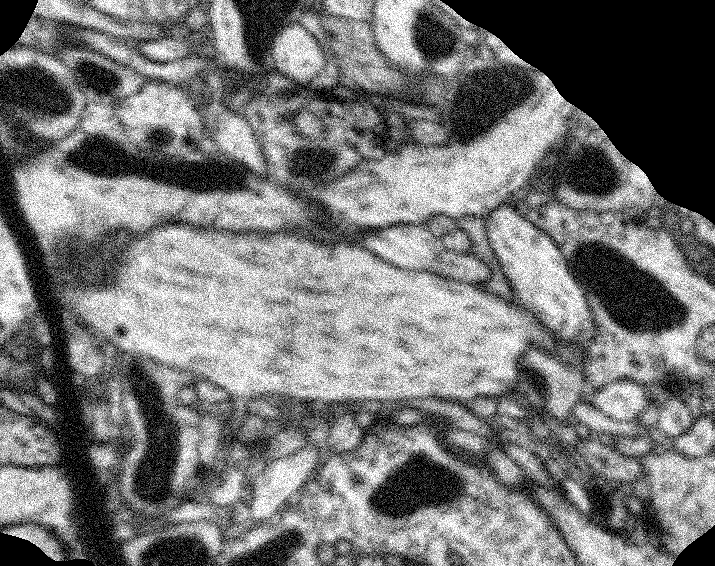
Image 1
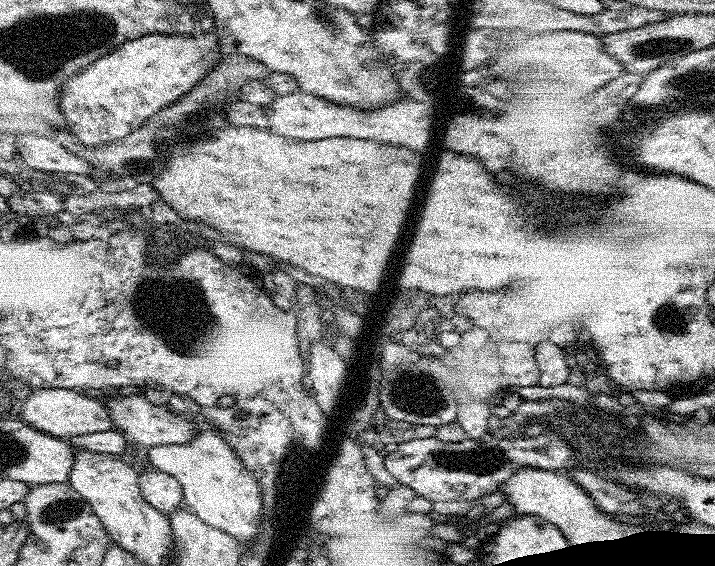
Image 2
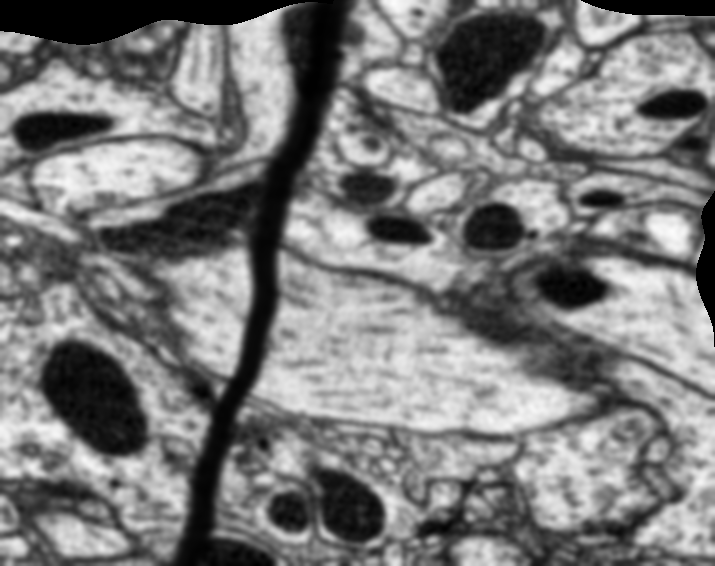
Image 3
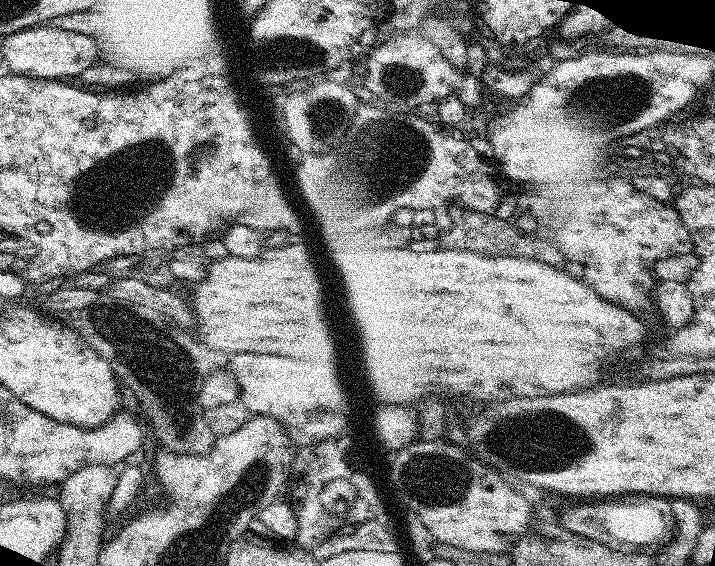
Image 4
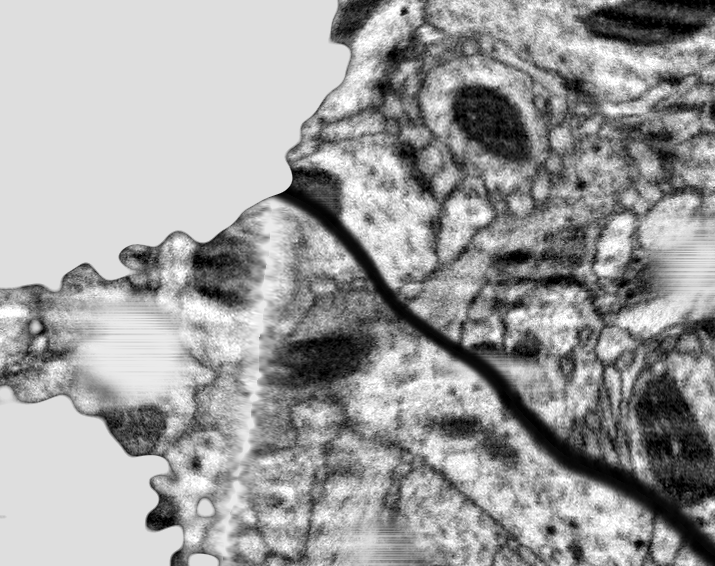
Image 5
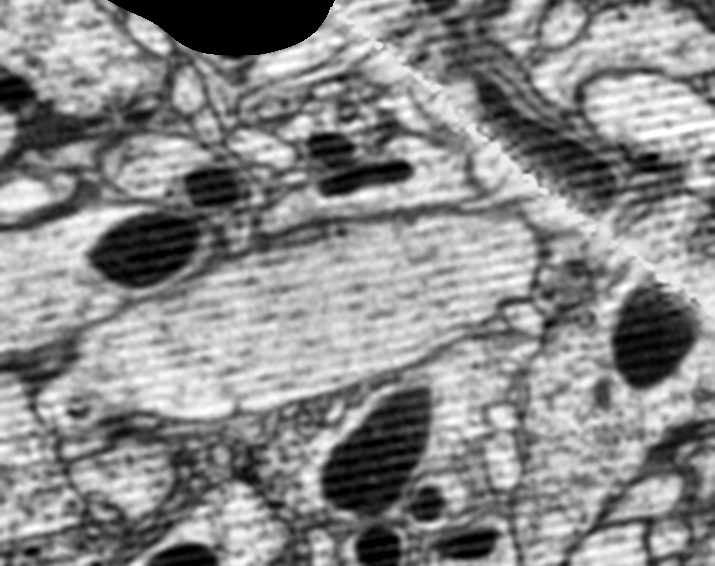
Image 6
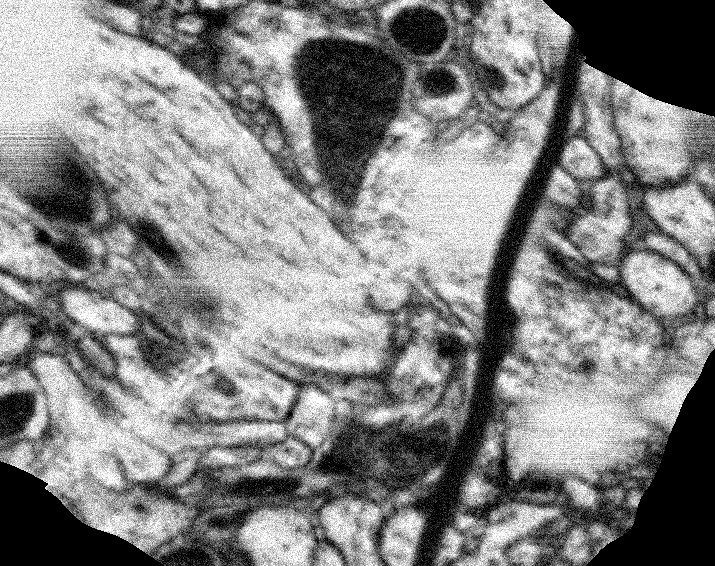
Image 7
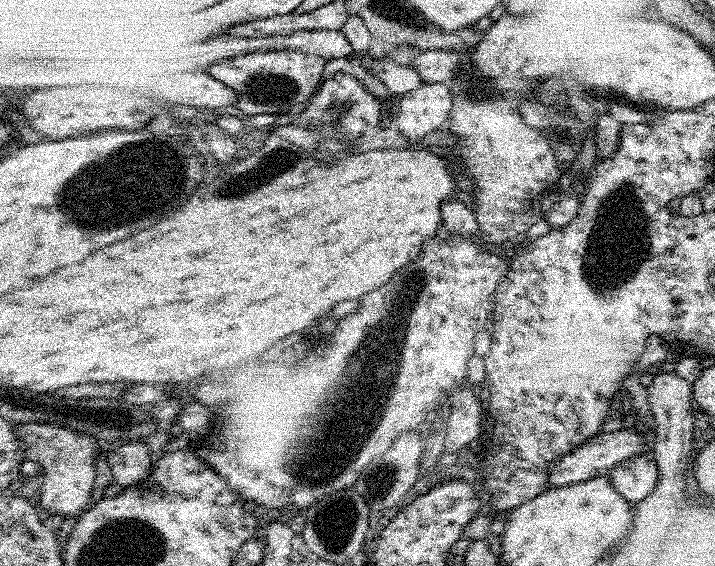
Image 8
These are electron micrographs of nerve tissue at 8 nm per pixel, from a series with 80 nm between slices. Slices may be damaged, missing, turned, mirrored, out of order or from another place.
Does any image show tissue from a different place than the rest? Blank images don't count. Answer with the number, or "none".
5

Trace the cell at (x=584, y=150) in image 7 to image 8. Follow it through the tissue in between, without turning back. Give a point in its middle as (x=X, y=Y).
(x=633, y=480)

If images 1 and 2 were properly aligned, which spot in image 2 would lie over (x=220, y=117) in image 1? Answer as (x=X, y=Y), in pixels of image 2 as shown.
(x=476, y=48)

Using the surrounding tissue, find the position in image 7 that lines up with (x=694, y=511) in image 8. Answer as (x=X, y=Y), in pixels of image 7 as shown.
(x=643, y=155)

